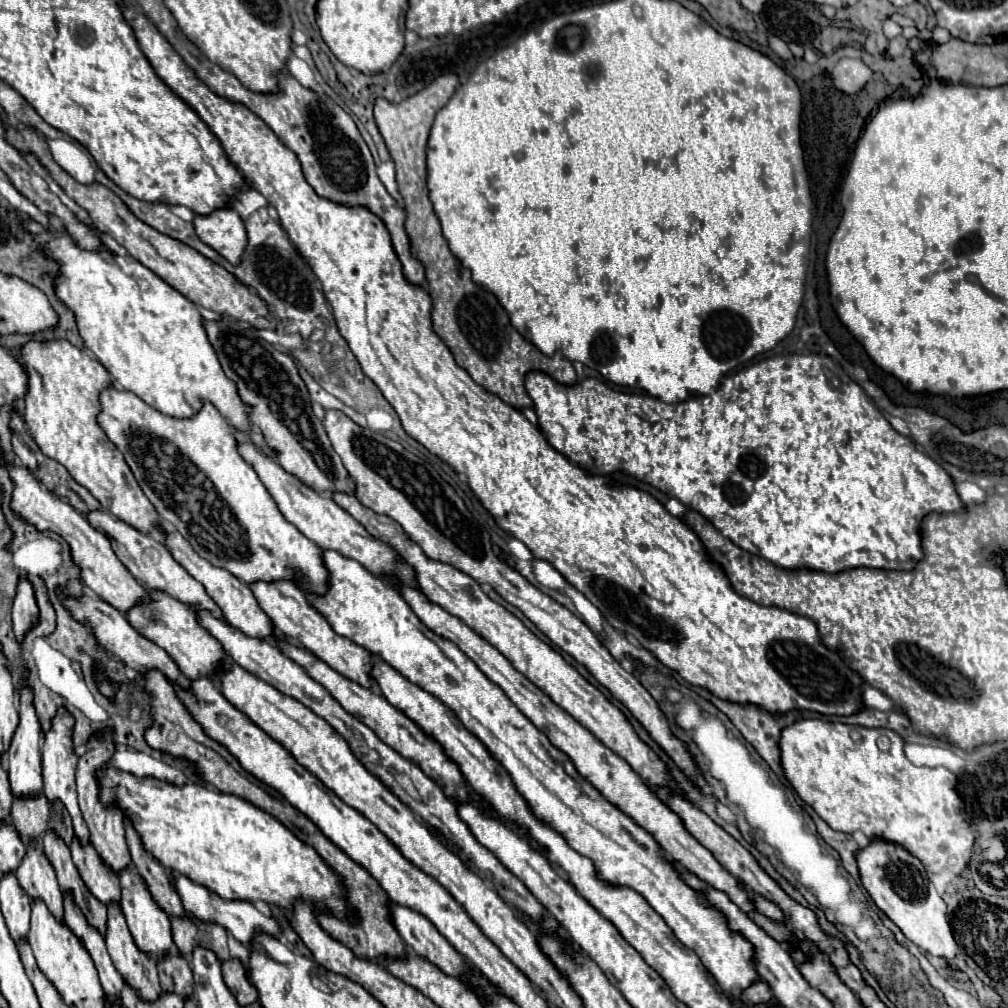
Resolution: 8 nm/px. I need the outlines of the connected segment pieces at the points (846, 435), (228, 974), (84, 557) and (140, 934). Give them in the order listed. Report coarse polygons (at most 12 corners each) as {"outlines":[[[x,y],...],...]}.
{"outlines":[[[829,356],[689,402],[533,370],[547,442],[775,566],[913,570],[953,480]],[[239,958],[223,962],[223,980],[241,1006],[257,1000]],[[9,466],[11,508],[63,536],[83,582],[119,612],[149,602],[109,538]],[[133,866],[119,872],[121,910],[153,958],[175,946],[169,914]]]}

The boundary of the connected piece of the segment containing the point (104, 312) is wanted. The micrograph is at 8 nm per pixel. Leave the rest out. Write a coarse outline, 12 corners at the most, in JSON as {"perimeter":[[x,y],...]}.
{"perimeter":[[27,222],[85,348],[161,414],[211,402],[271,458],[193,302]]}

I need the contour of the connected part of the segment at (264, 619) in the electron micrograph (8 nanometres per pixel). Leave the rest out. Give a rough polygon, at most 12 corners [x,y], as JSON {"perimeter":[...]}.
{"perimeter":[[177,534],[165,546],[243,634],[275,640],[249,586],[215,568]]}

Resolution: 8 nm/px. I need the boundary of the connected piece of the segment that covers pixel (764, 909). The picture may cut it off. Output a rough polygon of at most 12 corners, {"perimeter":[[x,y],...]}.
{"perimeter":[[753,894],[749,896],[757,902],[761,914],[777,918],[777,922],[785,922],[785,916],[773,902],[765,902],[765,898]]}

